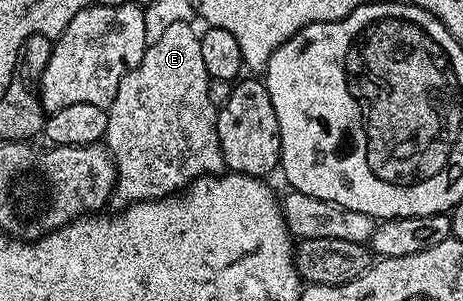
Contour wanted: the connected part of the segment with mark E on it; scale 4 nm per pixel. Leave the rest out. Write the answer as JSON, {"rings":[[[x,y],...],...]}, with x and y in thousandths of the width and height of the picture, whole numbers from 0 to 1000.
{"rings":[[[415,73],[367,80],[341,133],[322,140],[298,226],[263,252],[255,319],[246,319],[246,346],[231,359],[233,409],[222,468],[251,548],[251,625],[238,661],[251,691],[287,671],[320,671],[326,658],[359,658],[404,625],[428,591],[467,585],[486,561],[467,422],[471,355],[454,346],[454,262],[436,199],[432,113],[419,90]]]}

